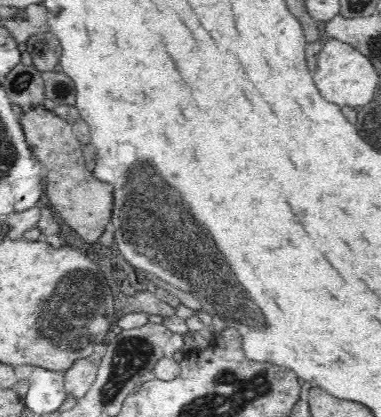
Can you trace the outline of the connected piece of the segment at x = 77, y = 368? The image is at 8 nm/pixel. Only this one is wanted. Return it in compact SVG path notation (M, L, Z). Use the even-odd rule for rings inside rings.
M83 356L72 359L69 367L62 373L65 392L78 399L90 389L97 376L97 368L92 364L89 357Z

